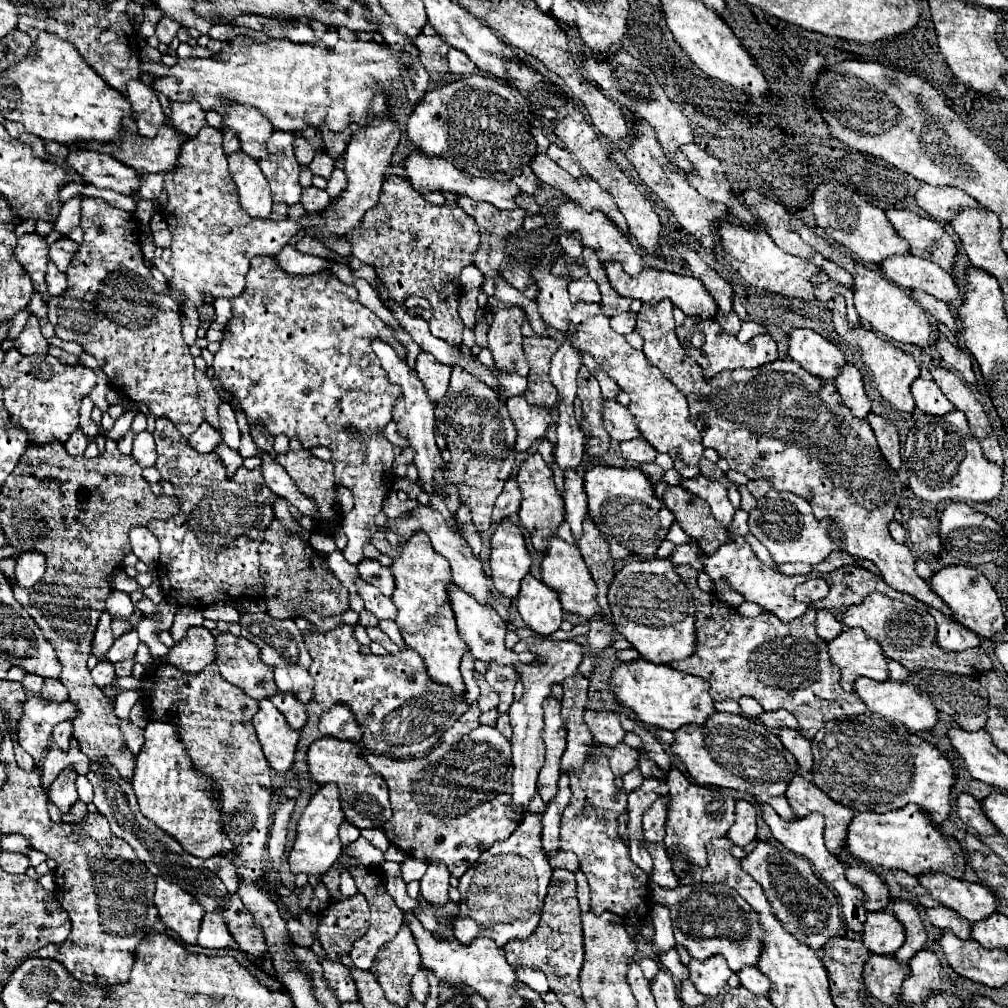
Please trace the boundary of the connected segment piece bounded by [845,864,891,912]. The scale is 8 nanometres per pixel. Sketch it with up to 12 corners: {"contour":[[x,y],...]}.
{"contour":[[865,864],[847,866],[845,876],[867,896],[865,908],[881,912],[891,900],[879,874]]}

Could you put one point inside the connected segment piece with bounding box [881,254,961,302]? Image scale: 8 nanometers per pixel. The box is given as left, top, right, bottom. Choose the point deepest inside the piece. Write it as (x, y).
(909, 272)

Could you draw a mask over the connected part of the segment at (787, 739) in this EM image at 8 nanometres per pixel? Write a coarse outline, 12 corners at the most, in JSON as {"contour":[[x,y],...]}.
{"contour":[[783,728],[783,746],[797,758],[805,772],[811,772],[811,742],[797,730]]}

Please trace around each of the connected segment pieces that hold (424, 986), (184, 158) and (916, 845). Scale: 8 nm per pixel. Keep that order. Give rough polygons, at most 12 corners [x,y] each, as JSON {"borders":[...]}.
{"borders":[[[417,972],[411,994],[425,1004],[429,982],[425,972]],[[205,126],[165,174],[169,286],[235,298],[319,212],[259,220]],[[917,804],[857,814],[847,850],[871,868],[963,878],[967,854]]]}

